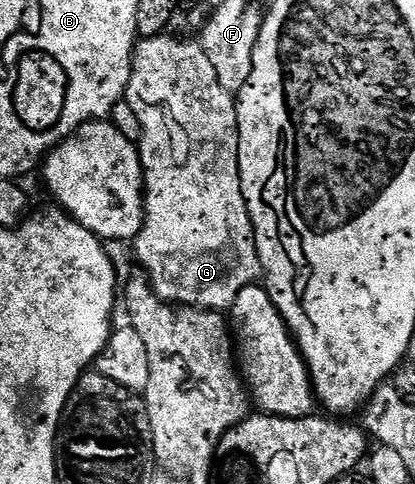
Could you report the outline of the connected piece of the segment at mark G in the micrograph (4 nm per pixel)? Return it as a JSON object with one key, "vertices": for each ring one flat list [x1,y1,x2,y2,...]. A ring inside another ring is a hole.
{"vertices":[[162,34,160,36,146,36,138,39,137,43,133,45,133,65,131,66,131,78,129,85,125,91,125,100,129,102,131,109,135,110,138,115,138,120,142,126,141,139,139,141,139,151,141,154,141,169,145,175,145,223,141,225,139,234,135,241,137,247,137,260,142,264,144,275,148,276,149,283,153,285,153,290,156,292,157,297,164,300,166,304,174,306,188,306,190,308,212,308,214,310,229,310,235,302,236,295,239,290,243,290,249,284,257,284,259,277,262,275,261,263,259,262,259,254,255,246,255,230,251,222,251,214,247,210,247,202,245,195,241,189,241,171,239,170,239,126,237,125,237,101,234,93,225,92,223,86,219,86,219,78,215,78,215,69,211,67,211,62,207,59,207,54,201,49,200,43,196,39,193,40,180,40,177,36,169,36,170,34]]}

